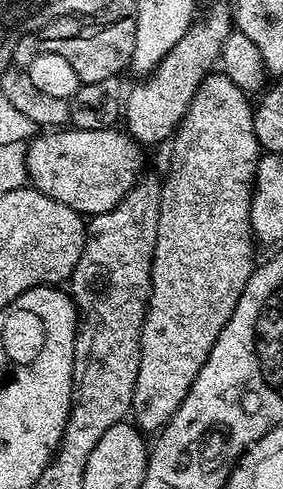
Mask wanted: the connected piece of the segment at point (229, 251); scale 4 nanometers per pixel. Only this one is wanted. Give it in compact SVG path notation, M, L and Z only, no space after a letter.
M210 73L197 87L187 113L171 136L173 156L169 159L169 172L165 179L163 175L161 183L159 229L155 237L149 304L141 330L139 377L135 377L131 412L132 422L145 433L160 432L189 395L191 385L199 377L199 369L208 361L215 341L221 337L223 325L227 325L231 313L235 313L239 297L255 270L251 203L257 161L263 152L255 137L255 107L249 99L247 92L231 81L231 77Z

